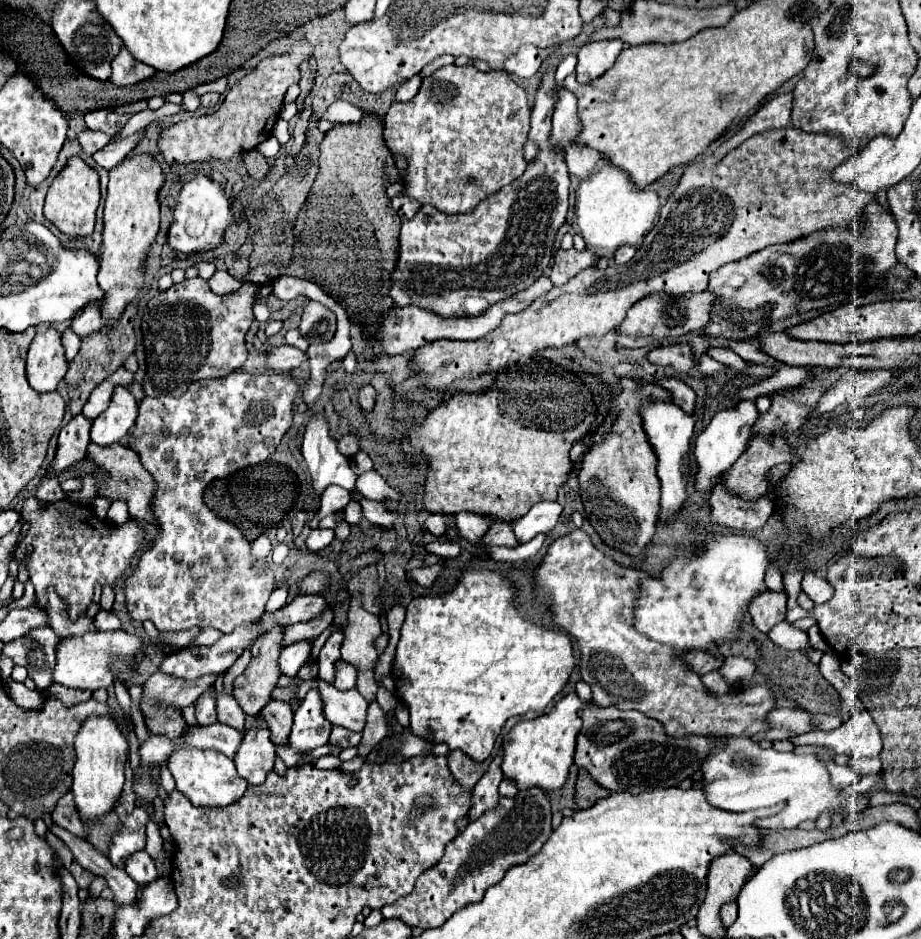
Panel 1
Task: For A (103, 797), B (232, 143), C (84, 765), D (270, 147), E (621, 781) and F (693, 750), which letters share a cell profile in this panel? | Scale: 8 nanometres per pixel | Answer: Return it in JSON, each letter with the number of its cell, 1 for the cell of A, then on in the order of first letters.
{"A":1,"B":2,"C":1,"D":3,"E":4,"F":4}

